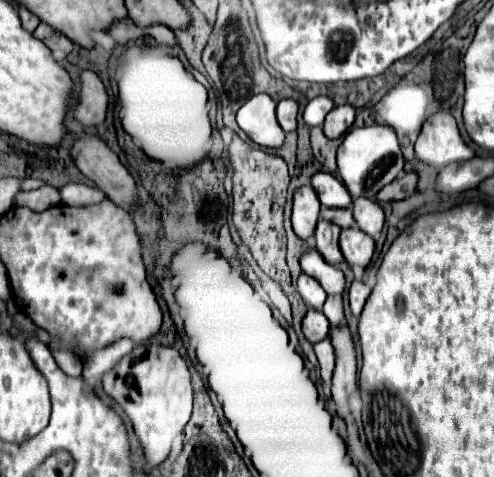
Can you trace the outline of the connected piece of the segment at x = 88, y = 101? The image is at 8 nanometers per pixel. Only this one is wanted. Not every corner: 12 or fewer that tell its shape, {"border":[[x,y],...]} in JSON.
{"border":[[81,72],[81,102],[73,110],[85,126],[105,120],[109,96],[101,78]]}

